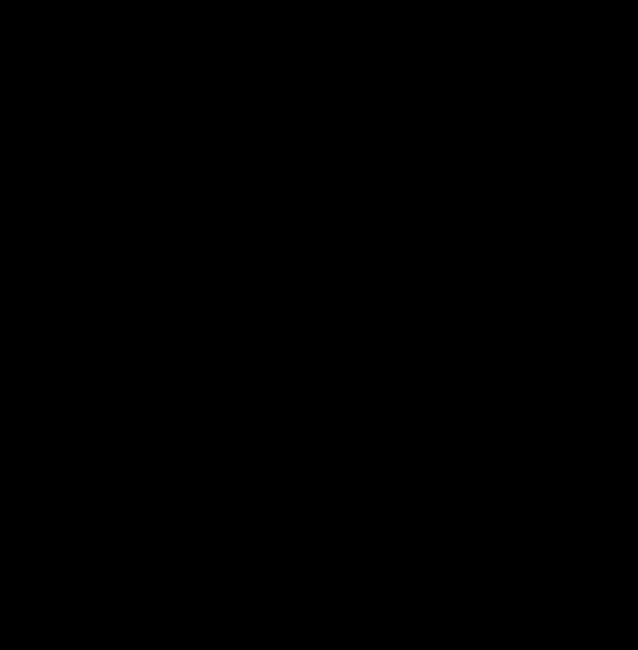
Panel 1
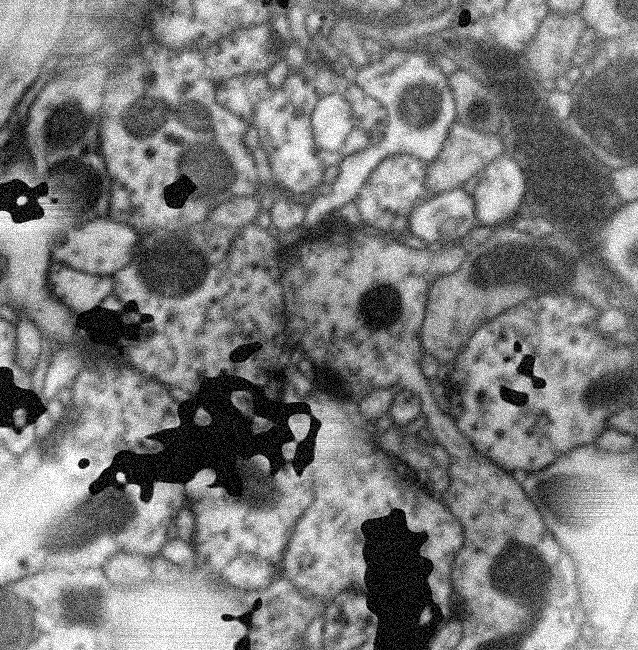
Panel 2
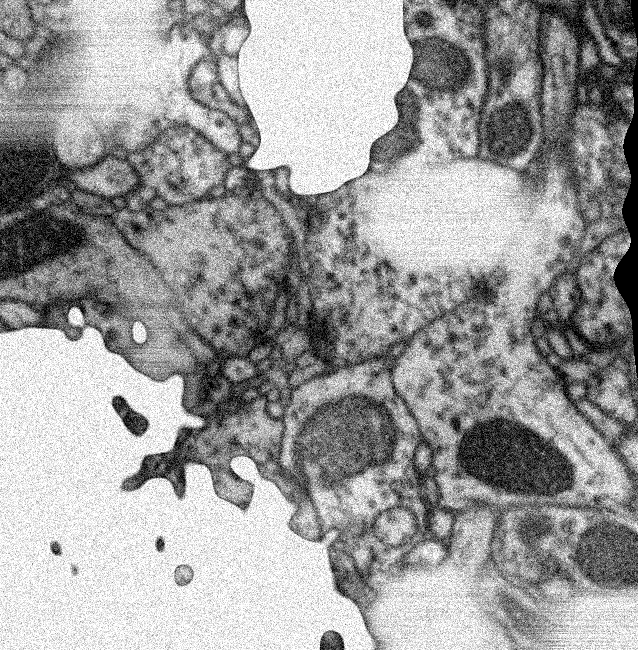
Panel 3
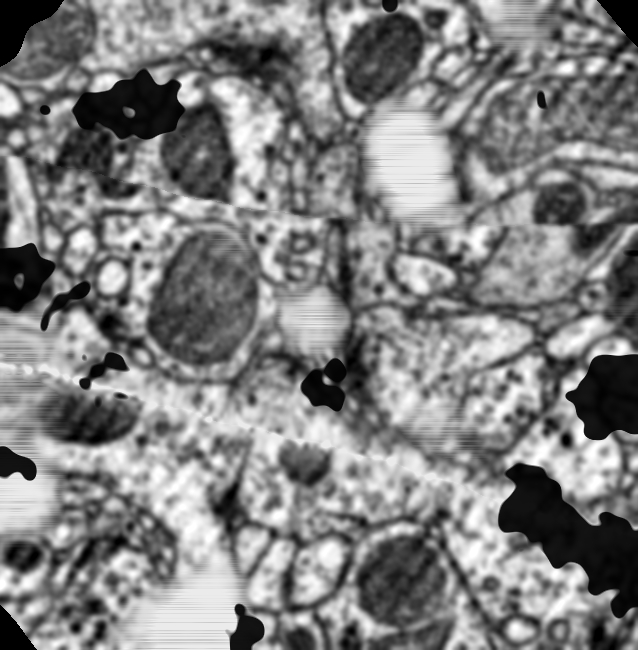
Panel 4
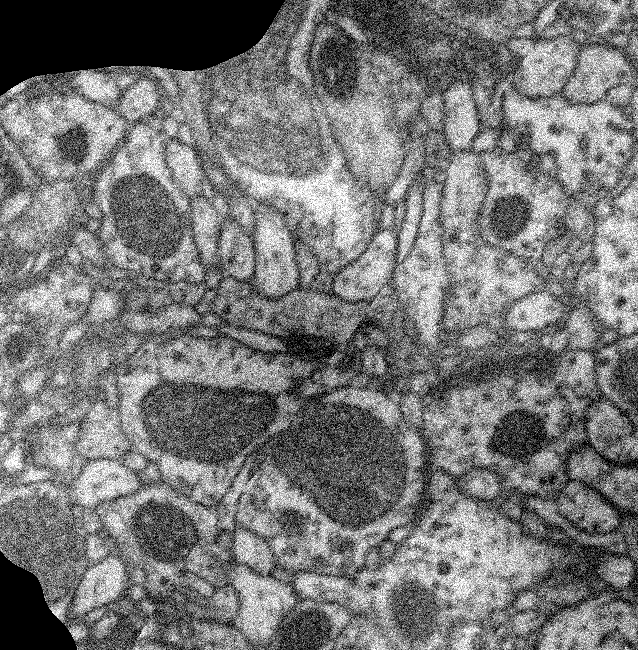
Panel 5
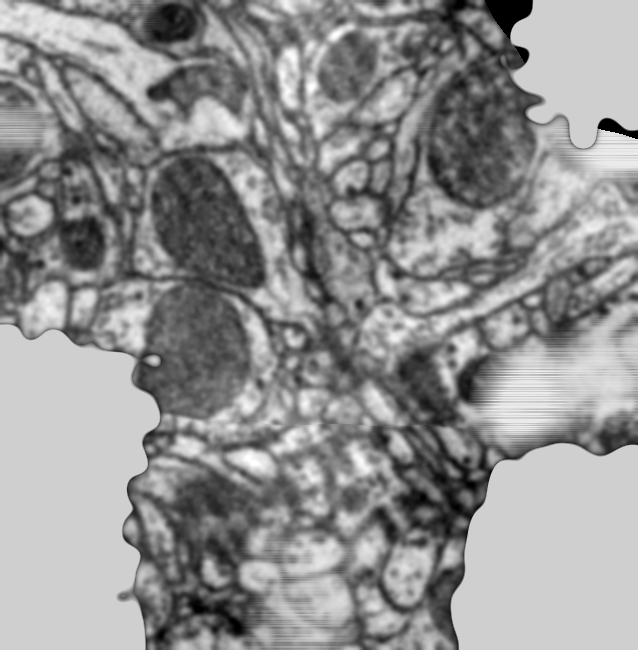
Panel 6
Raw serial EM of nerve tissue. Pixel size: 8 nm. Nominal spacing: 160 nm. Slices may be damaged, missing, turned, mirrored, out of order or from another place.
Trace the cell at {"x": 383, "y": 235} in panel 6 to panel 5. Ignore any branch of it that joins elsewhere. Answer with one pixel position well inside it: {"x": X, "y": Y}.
{"x": 277, "y": 273}

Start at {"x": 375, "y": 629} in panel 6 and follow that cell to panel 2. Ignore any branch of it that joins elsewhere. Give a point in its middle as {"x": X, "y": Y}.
{"x": 80, "y": 293}

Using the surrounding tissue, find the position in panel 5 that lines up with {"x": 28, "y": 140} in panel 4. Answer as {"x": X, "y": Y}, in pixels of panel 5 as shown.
{"x": 137, "y": 588}

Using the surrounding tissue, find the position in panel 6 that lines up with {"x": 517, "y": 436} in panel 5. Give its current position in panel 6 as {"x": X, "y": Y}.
{"x": 349, "y": 503}

